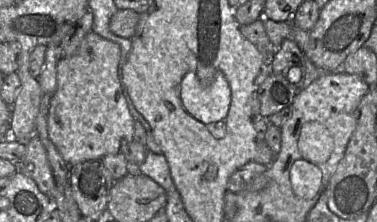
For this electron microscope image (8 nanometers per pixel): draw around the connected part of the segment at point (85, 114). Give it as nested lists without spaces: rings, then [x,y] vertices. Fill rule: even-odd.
[[[92,30],[72,56],[63,56],[58,62],[57,87],[50,98],[47,127],[50,139],[70,166],[117,154],[122,140],[133,140],[134,118],[117,74],[120,58],[120,46]]]

